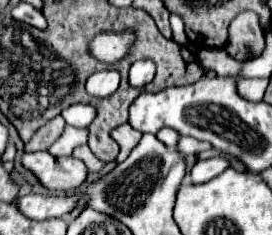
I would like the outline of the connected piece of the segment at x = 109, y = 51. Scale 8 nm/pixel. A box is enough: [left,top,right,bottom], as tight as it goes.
[90,31,134,63]

